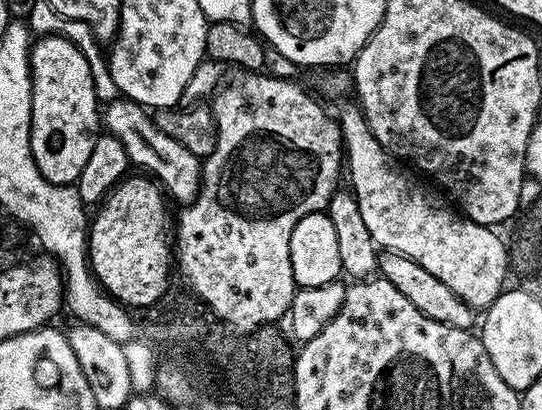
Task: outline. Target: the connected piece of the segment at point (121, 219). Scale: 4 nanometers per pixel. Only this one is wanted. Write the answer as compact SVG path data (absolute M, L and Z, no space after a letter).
M134 175L127 176L122 179L120 183L116 185L109 192L107 199L101 206L102 211L93 218L89 228L89 266L94 276L97 278L97 282L101 287L109 294L113 299L123 306L135 309L135 307L148 307L151 308L164 298L170 289L170 261L172 262L172 249L170 241L166 239L166 207L164 205L164 193L160 185L152 180L149 176L141 175L142 177L134 177Z

